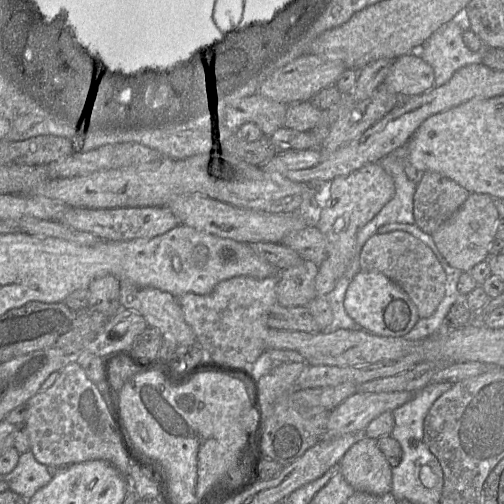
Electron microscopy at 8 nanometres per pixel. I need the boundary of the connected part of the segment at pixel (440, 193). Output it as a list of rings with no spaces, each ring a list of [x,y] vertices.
[[[437,172],[424,173],[413,198],[415,225],[432,235],[452,217],[471,193]]]

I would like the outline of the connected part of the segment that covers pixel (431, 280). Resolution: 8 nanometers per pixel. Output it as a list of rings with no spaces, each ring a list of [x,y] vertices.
[[[404,231],[374,234],[363,245],[359,262],[361,269],[377,271],[398,284],[415,304],[420,318],[428,318],[445,295],[446,274],[432,250]]]

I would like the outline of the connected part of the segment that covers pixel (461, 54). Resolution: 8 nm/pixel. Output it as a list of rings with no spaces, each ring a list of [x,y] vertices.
[[[460,16],[442,25],[417,50],[434,70],[435,87],[447,83],[461,68],[482,64],[483,49],[470,51],[463,43]]]

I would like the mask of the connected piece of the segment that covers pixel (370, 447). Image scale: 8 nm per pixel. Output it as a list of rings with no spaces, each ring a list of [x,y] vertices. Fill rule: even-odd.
[[[363,435],[344,454],[338,470],[355,491],[376,495],[391,492],[392,468],[375,439]]]

